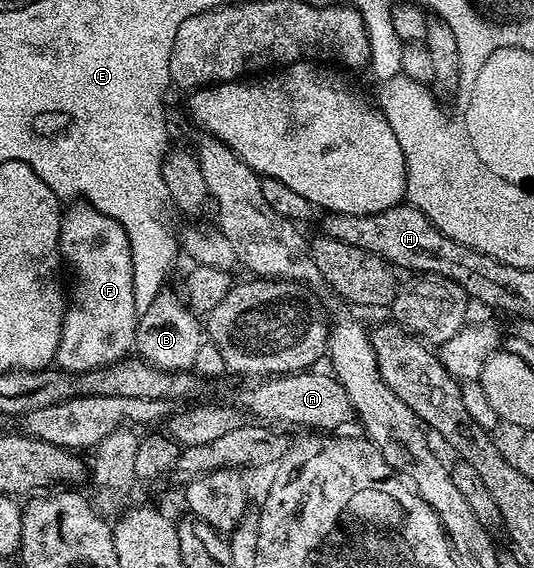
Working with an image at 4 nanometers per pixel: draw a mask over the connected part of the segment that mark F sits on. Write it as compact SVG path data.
M75 201L64 210L59 234L62 262L71 266L75 284L69 287L69 302L63 317L63 333L55 354L54 366L60 371L78 373L108 367L132 354L135 342L137 312L133 301L133 257L125 229L113 217L102 215L85 201Z

